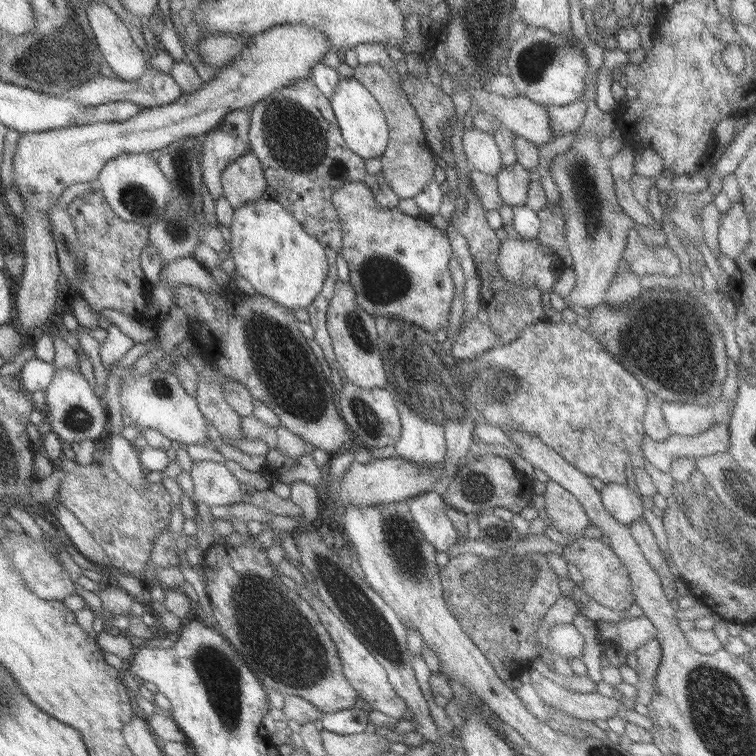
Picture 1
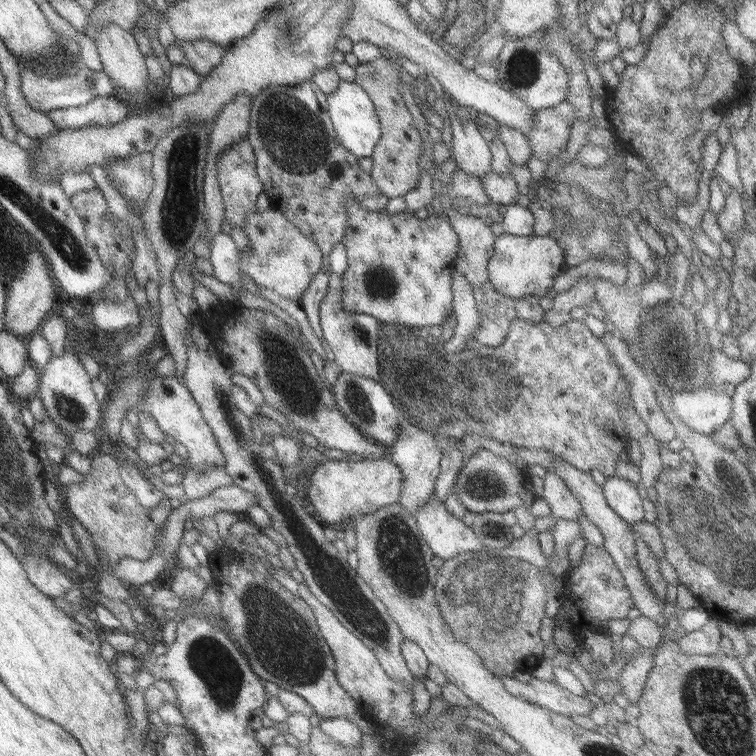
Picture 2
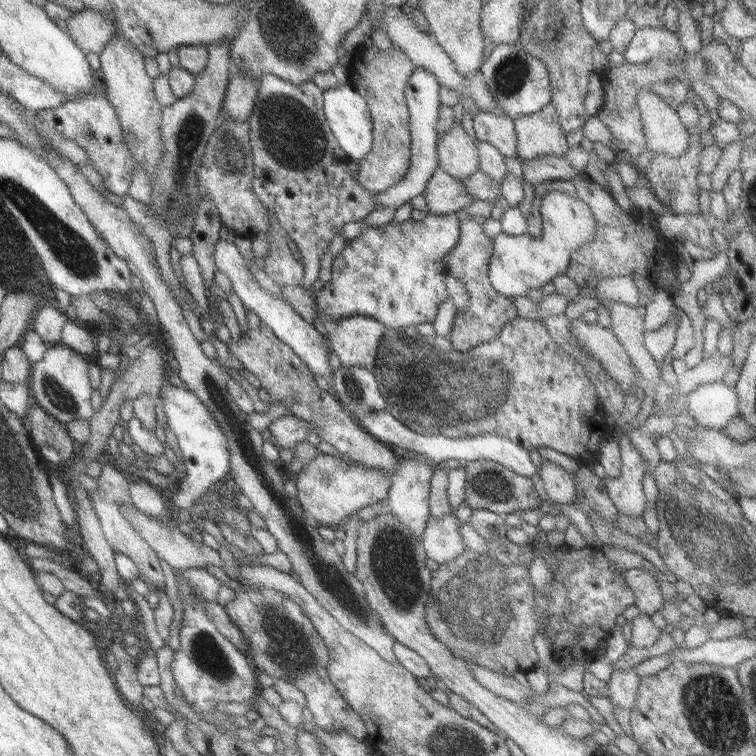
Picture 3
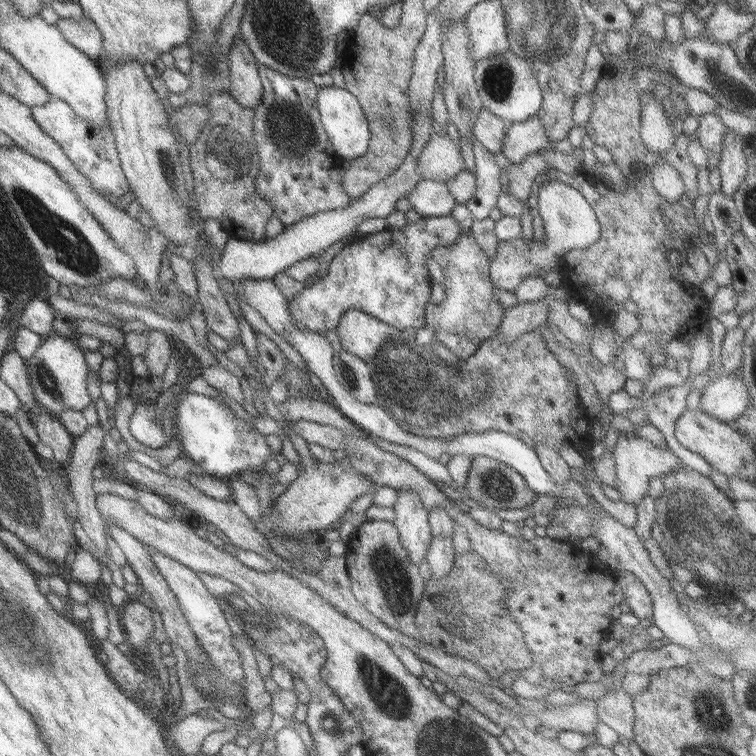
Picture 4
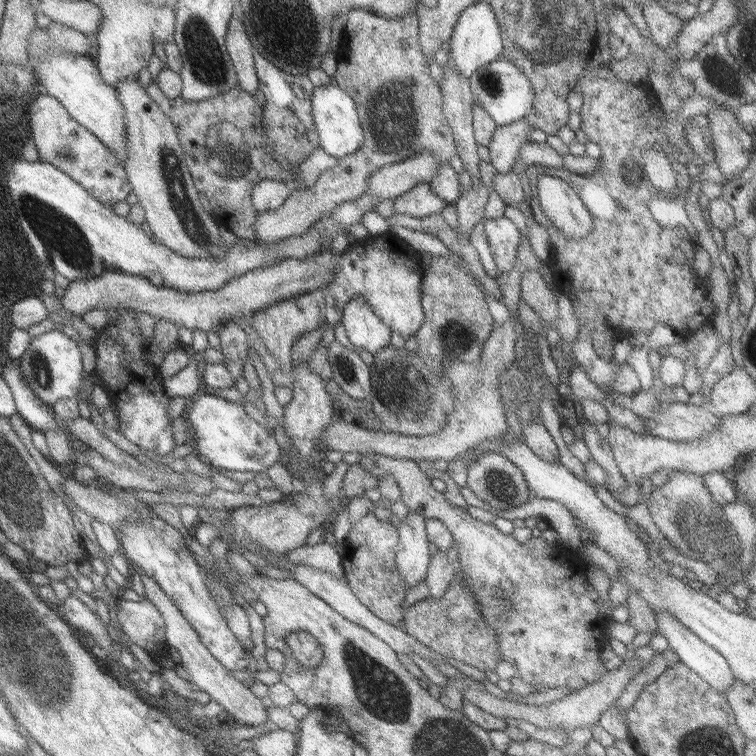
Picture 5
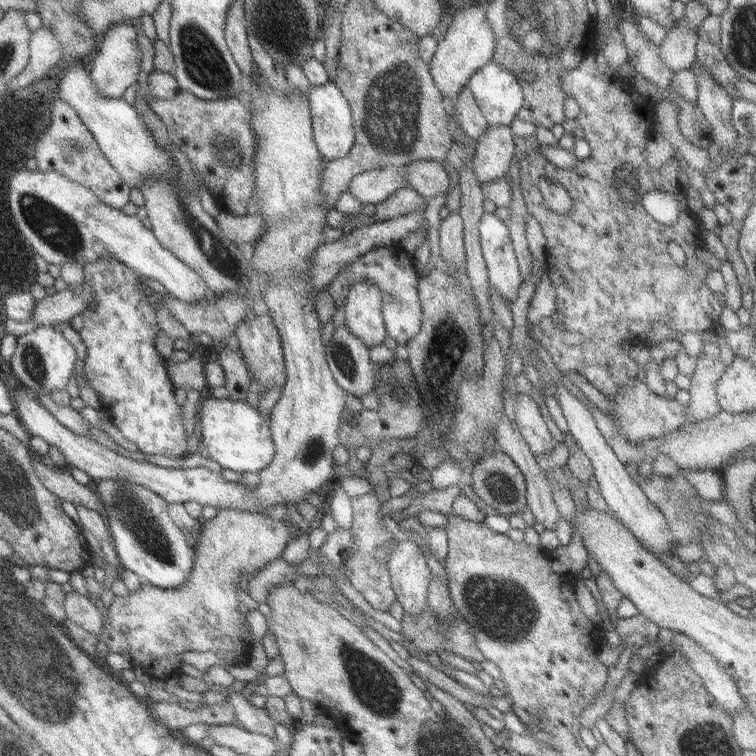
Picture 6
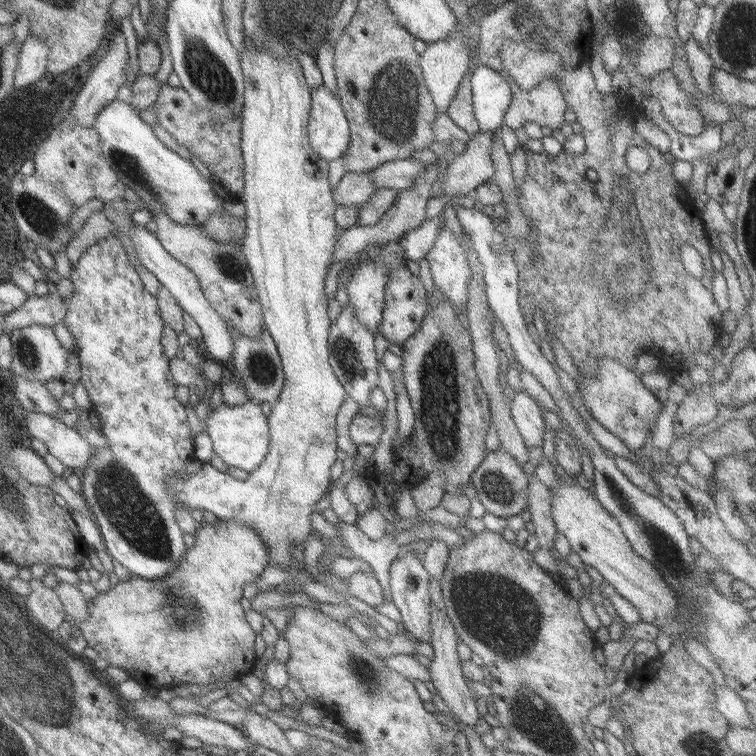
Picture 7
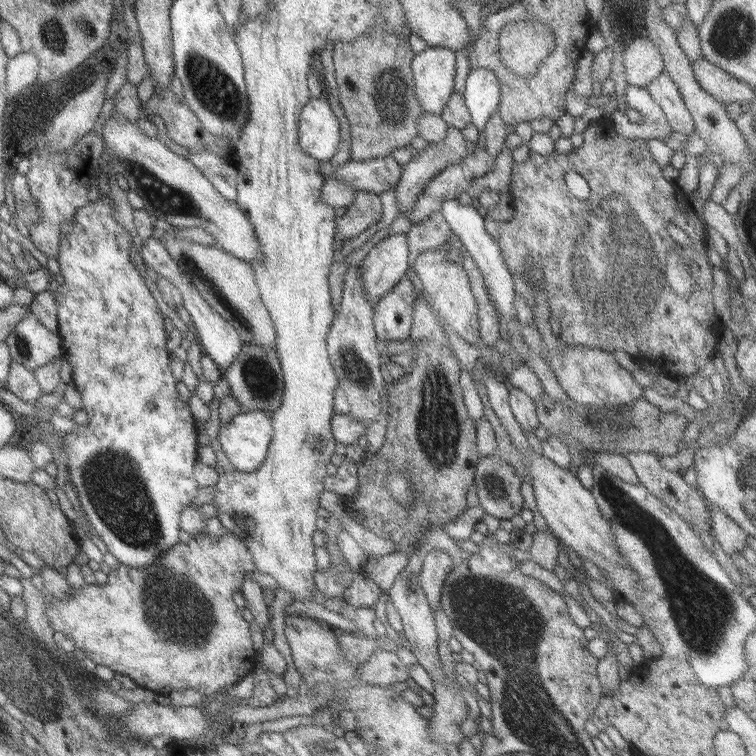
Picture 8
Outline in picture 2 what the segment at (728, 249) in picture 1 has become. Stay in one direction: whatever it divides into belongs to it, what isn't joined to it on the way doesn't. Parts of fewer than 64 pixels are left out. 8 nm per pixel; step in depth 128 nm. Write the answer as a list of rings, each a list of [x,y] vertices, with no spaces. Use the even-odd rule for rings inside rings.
[[[734,189],[724,194],[724,198],[723,208],[715,216],[721,234],[727,242],[730,242],[729,240],[734,240],[733,238],[743,230],[745,202]]]

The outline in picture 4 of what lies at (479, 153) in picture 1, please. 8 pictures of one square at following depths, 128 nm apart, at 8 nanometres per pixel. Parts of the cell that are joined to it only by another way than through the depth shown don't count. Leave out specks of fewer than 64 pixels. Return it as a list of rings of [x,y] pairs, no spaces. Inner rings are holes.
[[[432,133],[429,142],[416,157],[416,173],[420,180],[444,182],[463,172],[461,154],[456,143],[446,134]]]

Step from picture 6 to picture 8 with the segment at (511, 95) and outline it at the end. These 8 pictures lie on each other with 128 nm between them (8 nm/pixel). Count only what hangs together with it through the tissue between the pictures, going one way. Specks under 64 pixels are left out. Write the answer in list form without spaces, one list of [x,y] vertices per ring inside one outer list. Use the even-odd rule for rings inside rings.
[[[487,68],[471,69],[465,78],[462,100],[470,123],[482,131],[487,117],[498,111],[500,89],[495,76]]]

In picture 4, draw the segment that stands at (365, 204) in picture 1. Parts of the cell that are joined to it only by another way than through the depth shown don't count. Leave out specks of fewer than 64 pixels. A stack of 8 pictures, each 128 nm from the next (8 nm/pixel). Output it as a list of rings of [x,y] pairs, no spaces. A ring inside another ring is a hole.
[[[451,215],[420,217],[416,222],[407,222],[401,230],[383,230],[350,239],[337,252],[327,266],[327,274],[311,279],[299,294],[295,294],[286,308],[291,320],[301,330],[311,330],[325,334],[333,331],[341,315],[349,309],[363,311],[371,317],[379,319],[392,329],[403,331],[413,328],[414,331],[424,328],[425,306],[429,304],[431,282],[427,270],[427,257],[432,257],[435,247],[451,244],[460,234],[461,229]]]

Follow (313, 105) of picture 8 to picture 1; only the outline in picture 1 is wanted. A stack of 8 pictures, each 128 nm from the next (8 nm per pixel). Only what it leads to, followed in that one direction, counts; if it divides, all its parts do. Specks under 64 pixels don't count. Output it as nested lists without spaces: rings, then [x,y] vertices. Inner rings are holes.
[[[339,76],[337,87],[328,100],[346,148],[363,160],[379,157],[386,148],[388,132],[380,106],[371,94],[354,79]]]

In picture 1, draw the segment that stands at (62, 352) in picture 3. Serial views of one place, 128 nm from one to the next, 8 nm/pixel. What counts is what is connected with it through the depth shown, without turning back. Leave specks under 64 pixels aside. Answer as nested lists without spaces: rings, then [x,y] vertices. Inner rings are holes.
[[[53,369],[53,377],[44,390],[46,408],[45,421],[51,426],[50,432],[62,442],[95,440],[107,428],[108,413],[101,396],[96,396],[79,370]]]

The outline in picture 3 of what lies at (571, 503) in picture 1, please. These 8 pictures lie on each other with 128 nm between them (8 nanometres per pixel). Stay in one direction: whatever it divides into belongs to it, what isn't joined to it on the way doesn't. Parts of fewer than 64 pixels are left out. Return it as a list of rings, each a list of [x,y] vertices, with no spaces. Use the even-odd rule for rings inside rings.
[[[543,461],[540,464],[538,475],[547,493],[547,502],[560,509],[565,505],[571,506],[576,495],[576,487],[570,472],[551,461]]]

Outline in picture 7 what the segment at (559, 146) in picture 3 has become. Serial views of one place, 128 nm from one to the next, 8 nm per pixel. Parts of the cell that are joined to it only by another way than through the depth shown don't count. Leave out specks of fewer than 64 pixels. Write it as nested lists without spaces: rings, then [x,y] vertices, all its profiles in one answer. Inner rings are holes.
[[[483,132],[470,135],[469,142],[461,154],[448,162],[441,188],[445,196],[464,196],[473,193],[479,185],[487,182],[494,173],[489,157],[493,133]]]

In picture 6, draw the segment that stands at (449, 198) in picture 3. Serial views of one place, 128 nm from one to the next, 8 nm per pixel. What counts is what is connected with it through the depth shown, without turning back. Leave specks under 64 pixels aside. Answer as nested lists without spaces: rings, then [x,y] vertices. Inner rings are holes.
[[[405,187],[393,191],[385,200],[374,205],[374,216],[377,217],[377,220],[383,221],[411,211],[423,212],[425,206],[427,206],[426,201],[417,192],[413,192],[411,188]]]

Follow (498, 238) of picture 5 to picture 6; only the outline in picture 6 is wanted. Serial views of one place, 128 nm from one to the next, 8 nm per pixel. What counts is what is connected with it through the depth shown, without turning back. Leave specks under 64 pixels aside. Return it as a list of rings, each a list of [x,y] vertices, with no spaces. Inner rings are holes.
[[[483,212],[477,232],[489,286],[510,304],[516,298],[522,282],[507,226],[493,213]]]

